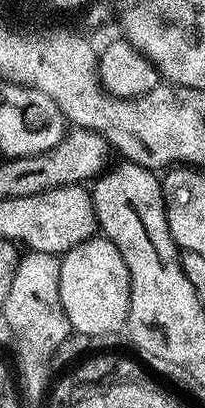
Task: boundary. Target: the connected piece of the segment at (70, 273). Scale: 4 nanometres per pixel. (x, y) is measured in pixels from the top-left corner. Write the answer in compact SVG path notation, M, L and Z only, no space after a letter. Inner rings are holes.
M94 236L60 255L60 261L59 296L72 329L89 334L93 340L99 340L104 334L113 334L116 330L124 331L129 320L129 273L119 248L115 248L109 238Z

